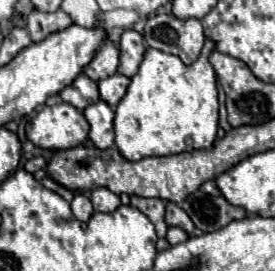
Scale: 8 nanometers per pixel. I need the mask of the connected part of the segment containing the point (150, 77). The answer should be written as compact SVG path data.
M207 40L201 56L185 66L177 56L147 48L139 70L131 78L127 94L115 110L115 144L123 158L141 160L147 156L169 156L196 148L211 148L219 130L219 100L215 72L209 64L213 42Z

